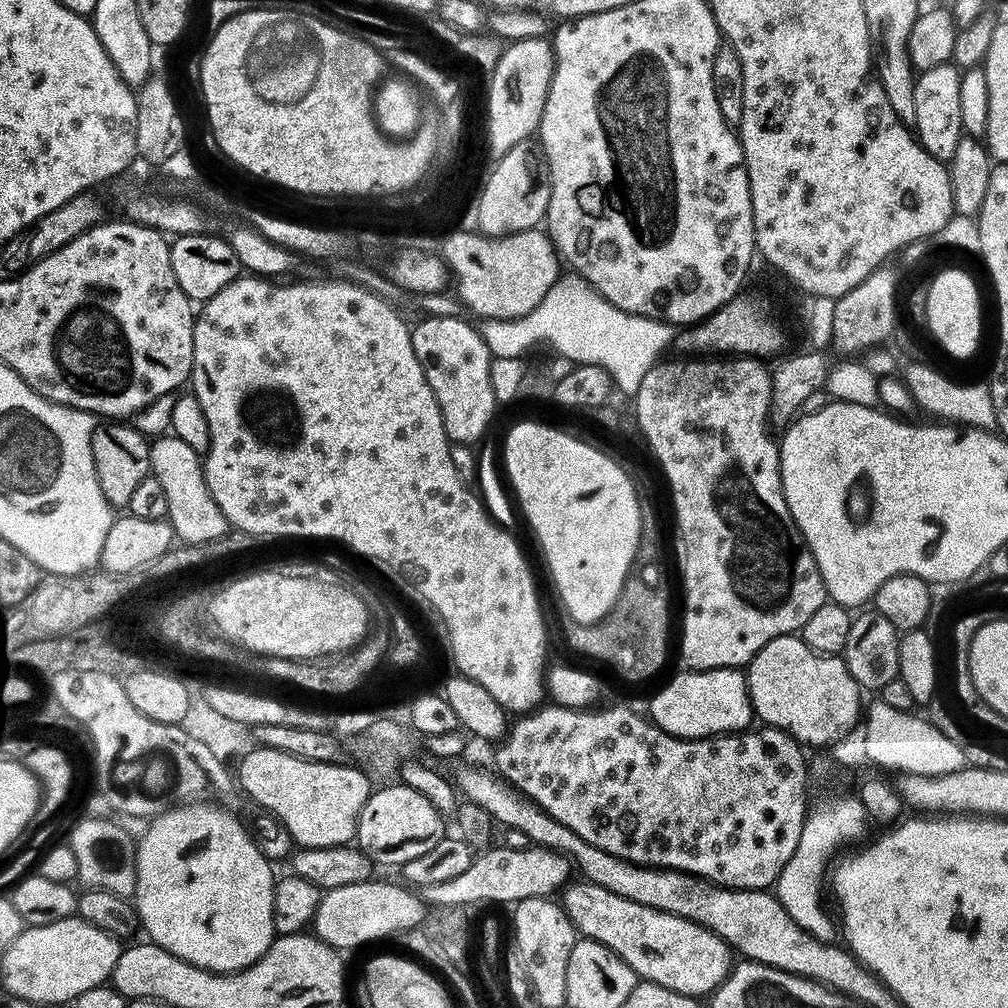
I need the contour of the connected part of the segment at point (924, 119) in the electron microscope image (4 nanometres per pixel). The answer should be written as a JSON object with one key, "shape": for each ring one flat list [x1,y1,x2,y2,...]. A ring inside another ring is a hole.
{"shape":[[949,62,942,66,930,66,930,70,919,73,914,82,914,131,917,140,934,158,949,162,954,157,954,150,958,147,958,142,965,135,962,126,962,82,960,81,962,72,955,64]]}

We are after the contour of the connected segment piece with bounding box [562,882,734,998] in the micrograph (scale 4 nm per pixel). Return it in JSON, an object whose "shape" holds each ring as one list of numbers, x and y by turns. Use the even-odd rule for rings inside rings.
{"shape":[[569,883,562,892,562,907,570,922,581,937,597,940,619,954,641,981,666,986,683,996,704,998,728,977,734,959,722,937,686,918,618,898,602,886,579,883]]}

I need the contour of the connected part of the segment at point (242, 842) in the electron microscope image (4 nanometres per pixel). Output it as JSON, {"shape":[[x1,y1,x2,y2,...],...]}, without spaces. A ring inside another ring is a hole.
{"shape":[[216,802,170,807,147,825,149,828,136,845,138,878,134,907,143,931,148,931,147,939,207,972,241,972,258,962,274,939,273,865,253,840,245,822,231,811,231,807]]}

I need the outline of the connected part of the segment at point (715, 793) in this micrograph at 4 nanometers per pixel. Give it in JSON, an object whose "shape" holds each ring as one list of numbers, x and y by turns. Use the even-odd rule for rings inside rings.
{"shape":[[548,702,531,712,517,715,511,721,506,735,499,741,495,771,542,811,550,814,550,818,562,822,562,826,570,826,570,830,574,830,578,838,590,842,590,846,598,846,598,850,606,850,606,854,614,854,618,858,629,860,631,864,640,864,646,868,668,868,671,872,688,872,691,876,700,876,723,888,759,892,771,889,798,847,810,803,810,764,809,761,804,761,805,749,799,742,790,734,767,726,760,726,755,730,729,732,723,736,685,740,683,736,672,736,669,732,663,732,651,719,644,717,643,720,634,709,627,708,624,704,612,704,609,708,600,707,563,708,560,704]]}

